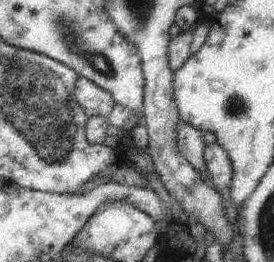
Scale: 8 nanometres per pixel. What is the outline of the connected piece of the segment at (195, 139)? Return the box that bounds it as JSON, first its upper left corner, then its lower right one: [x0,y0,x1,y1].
[177,120,212,185]

